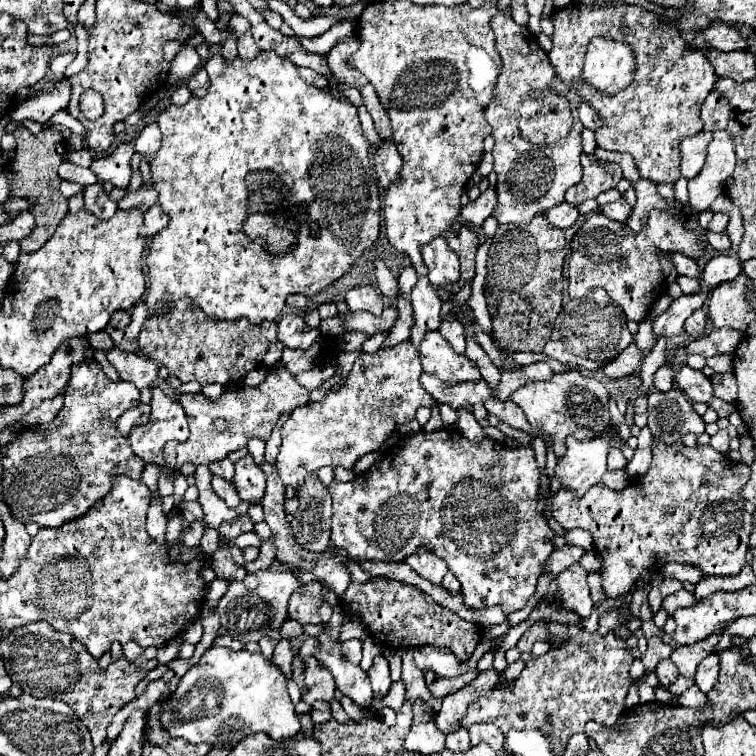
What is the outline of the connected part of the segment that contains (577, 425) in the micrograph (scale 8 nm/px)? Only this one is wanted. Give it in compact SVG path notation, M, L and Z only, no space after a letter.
M571 369L567 373L553 375L549 381L527 383L525 387L519 387L509 399L517 403L523 409L527 421L545 435L559 433L563 439L567 435L575 439L591 439L591 435L599 435L599 431L611 423L607 395L609 393L601 381L583 377L577 369Z

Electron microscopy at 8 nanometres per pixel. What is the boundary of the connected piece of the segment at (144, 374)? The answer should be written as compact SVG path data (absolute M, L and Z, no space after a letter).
M113 347L107 351L107 361L117 369L123 381L131 381L139 389L151 387L151 383L157 379L159 365L153 359L147 359L133 351L121 351Z

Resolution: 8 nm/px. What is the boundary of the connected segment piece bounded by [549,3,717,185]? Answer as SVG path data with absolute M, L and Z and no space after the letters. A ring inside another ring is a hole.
M573 3L567 9L553 13L551 21L555 25L555 35L549 61L555 75L569 85L583 103L589 103L603 121L603 125L595 129L597 145L611 151L631 153L643 177L653 183L675 185L681 177L677 145L681 139L701 131L703 123L699 119L699 111L717 81L717 75L703 51L687 49L687 43L673 27L663 23L659 25L657 15L635 5L605 5L601 9L591 9ZM595 35L611 41L623 41L633 49L633 81L615 95L605 95L583 79L587 43Z

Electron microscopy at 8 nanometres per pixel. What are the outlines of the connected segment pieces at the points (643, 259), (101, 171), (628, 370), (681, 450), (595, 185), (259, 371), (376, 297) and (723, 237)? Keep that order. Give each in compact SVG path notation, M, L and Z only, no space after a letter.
M601 213L587 215L575 237L571 239L569 259L569 297L579 299L591 289L603 287L609 297L621 305L627 321L643 321L651 305L663 291L663 273L657 263L657 247L643 235L633 233L625 223L615 223Z
M119 143L113 149L113 153L93 159L90 169L102 182L109 181L115 187L125 189L132 176L129 161L131 161L133 153L135 153L133 143Z
M629 345L625 351L621 351L611 363L607 363L601 371L609 379L621 379L627 375L633 375L639 369L641 363L641 351L635 345Z
M655 439L651 449L653 463L649 471L635 477L623 491L607 491L603 483L597 483L581 499L571 491L557 491L553 499L553 517L563 529L571 531L581 527L593 535L595 549L603 561L599 573L601 587L609 599L629 593L629 587L635 585L645 567L653 569L665 563L685 563L701 569L705 575L737 575L745 565L753 517L741 509L743 499L739 489L747 483L749 467L745 463L729 463L711 445L697 445L691 449L683 443L667 445Z
M583 153L581 165L583 165L583 179L575 187L567 189L567 195L565 195L565 201L571 203L573 207L585 199L597 197L599 193L613 189L617 185L617 181L621 179L619 165L599 161L593 155Z
M257 367L255 371L249 371L249 373L241 379L241 383L247 385L247 387L255 387L255 385L259 385L263 379L265 379L265 369L263 369L263 367Z
M363 285L347 291L345 303L349 305L349 311L369 311L377 317L383 311L383 297L371 285Z
M705 231L705 237L707 237L707 241L711 243L711 247L713 249L717 249L717 251L721 251L721 253L725 253L725 251L729 251L731 249L731 241L729 241L729 235L723 231L723 233L715 233L715 231Z

